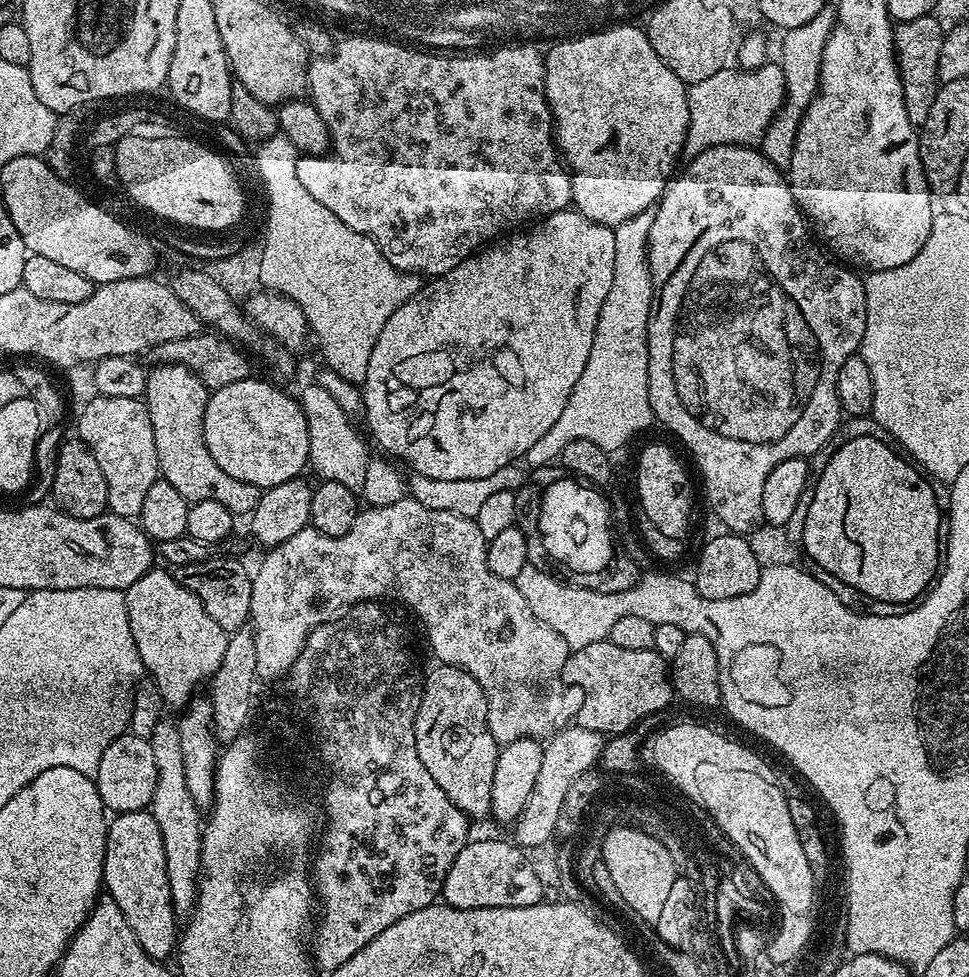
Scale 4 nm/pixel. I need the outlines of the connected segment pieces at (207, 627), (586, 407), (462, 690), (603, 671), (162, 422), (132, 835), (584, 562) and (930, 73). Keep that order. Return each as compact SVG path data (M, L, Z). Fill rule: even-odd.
M153 566L149 572L142 574L142 578L138 578L138 582L134 582L134 586L124 592L124 601L130 618L130 634L134 634L134 646L138 646L145 673L155 680L165 705L169 709L180 710L197 695L199 688L196 687L200 683L203 685L211 681L222 662L222 654L226 654L229 633L224 632L222 626L218 626L218 622L210 618L210 614L206 614L202 602L198 602L198 598L194 598L194 594L190 594L186 586L179 584L171 571L163 570L168 571L163 567Z
M649 210L620 224L616 238L614 286L610 286L610 294L606 294L606 302L602 302L602 314L598 314L598 326L594 330L594 346L590 346L590 358L586 358L586 370L582 370L582 378L578 378L578 382L570 394L570 402L566 402L566 410L562 410L562 415L558 417L558 422L554 422L554 426L550 426L550 430L546 430L546 434L542 434L542 438L538 438L538 442L534 442L534 446L530 446L526 460L527 463L533 464L531 466L533 469L543 469L545 466L551 465L548 464L551 460L553 462L559 461L564 447L570 442L578 442L579 440L594 442L594 446L602 446L605 452L609 454L615 453L615 448L622 447L631 436L636 436L639 432L646 431L651 424L654 424L652 407L650 406L650 394L648 393L648 319L652 309L652 279L648 269L648 235L650 234L650 226L654 226L654 216L655 211Z
M442 663L435 667L422 680L422 691L416 705L418 758L422 758L422 766L430 770L430 778L442 786L450 802L454 802L469 818L487 817L492 811L490 790L494 786L494 766L501 745L490 734L486 722L486 698L482 686L466 670Z
M608 639L575 649L564 667L564 679L569 685L577 684L584 691L584 701L576 712L575 723L603 734L633 728L642 718L663 713L663 708L674 700L669 661L662 659L655 650L622 650L622 646L614 646Z
M161 364L155 365L156 369L148 372L148 381L144 387L142 397L145 406L150 414L150 426L154 426L154 450L158 450L158 466L163 480L170 482L182 498L189 502L219 502L221 506L226 506L233 517L251 517L256 511L262 489L258 486L250 486L250 482L242 482L238 478L230 478L214 458L210 458L210 450L206 446L204 437L204 415L206 414L206 402L210 395L210 390L191 372L186 370L181 364Z
M151 811L121 812L109 819L104 851L103 887L118 906L118 910L122 910L126 922L130 922L130 930L134 930L146 954L150 954L150 958L155 960L167 961L167 956L171 952L173 955L178 948L178 917L172 908L170 882L166 878L166 850L162 850L162 830L158 830L158 822L154 822Z
M563 478L545 487L540 493L540 513L536 524L540 527L538 540L553 561L565 564L577 574L609 567L614 559L612 514L605 493L576 478Z
M929 14L913 20L901 20L894 28L896 64L900 67L902 98L906 102L906 118L910 118L910 122L917 126L924 124L926 118L930 118L930 106L934 106L936 91L942 83L938 74L938 54L942 54L946 28L934 17L935 15Z

